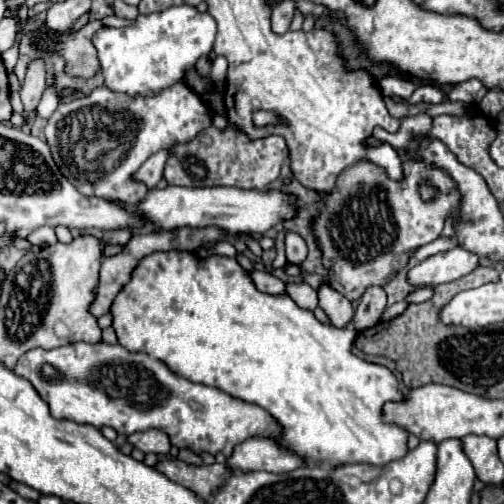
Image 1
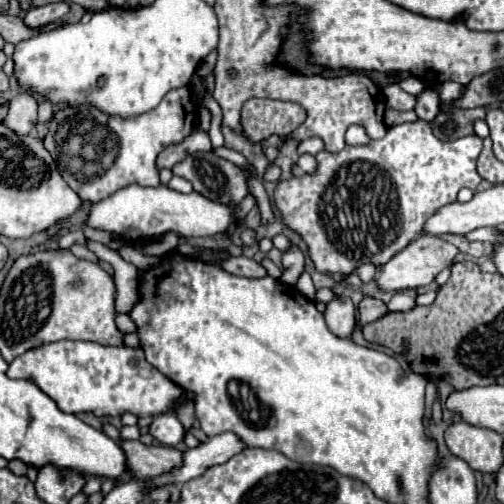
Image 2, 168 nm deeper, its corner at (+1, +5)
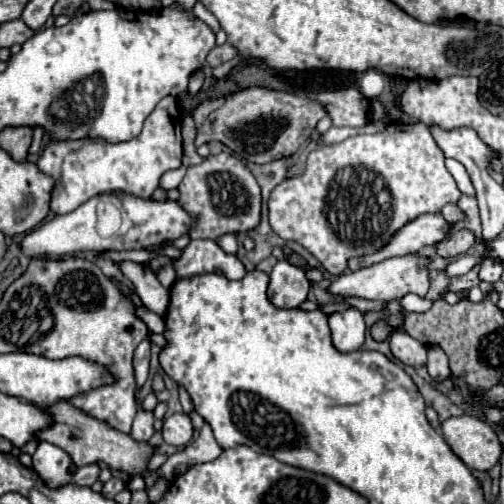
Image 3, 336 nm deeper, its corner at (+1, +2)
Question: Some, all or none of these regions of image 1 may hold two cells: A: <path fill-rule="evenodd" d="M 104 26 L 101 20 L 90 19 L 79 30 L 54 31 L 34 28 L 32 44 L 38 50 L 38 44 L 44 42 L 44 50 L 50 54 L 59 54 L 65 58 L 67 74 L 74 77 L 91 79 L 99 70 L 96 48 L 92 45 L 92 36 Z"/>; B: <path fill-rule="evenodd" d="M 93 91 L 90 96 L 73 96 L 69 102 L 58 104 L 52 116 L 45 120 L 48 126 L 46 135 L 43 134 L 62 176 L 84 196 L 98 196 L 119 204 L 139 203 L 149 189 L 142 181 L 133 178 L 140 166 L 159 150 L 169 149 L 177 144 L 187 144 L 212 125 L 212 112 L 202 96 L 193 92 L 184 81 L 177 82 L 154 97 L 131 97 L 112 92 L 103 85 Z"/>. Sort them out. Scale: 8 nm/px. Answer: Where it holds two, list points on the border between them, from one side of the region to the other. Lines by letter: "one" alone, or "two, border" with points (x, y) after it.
A: one
B: one

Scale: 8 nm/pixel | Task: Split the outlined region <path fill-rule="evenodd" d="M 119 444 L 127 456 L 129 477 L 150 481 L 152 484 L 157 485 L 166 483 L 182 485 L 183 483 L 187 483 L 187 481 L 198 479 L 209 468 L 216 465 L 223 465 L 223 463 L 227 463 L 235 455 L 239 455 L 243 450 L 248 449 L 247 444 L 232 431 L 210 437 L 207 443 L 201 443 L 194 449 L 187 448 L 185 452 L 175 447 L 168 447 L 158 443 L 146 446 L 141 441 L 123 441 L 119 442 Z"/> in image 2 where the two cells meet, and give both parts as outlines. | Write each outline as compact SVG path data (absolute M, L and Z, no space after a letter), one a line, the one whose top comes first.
M232 431L221 433L210 437L207 443L201 443L194 449L185 449L183 454L183 464L171 471L167 475L161 475L151 479L152 484L163 485L166 483L176 483L182 485L187 481L198 479L216 465L223 465L235 455L241 454L248 446Z
M141 441L119 442L127 456L128 475L139 480L150 481L167 475L183 464L184 451L155 443L143 445Z

